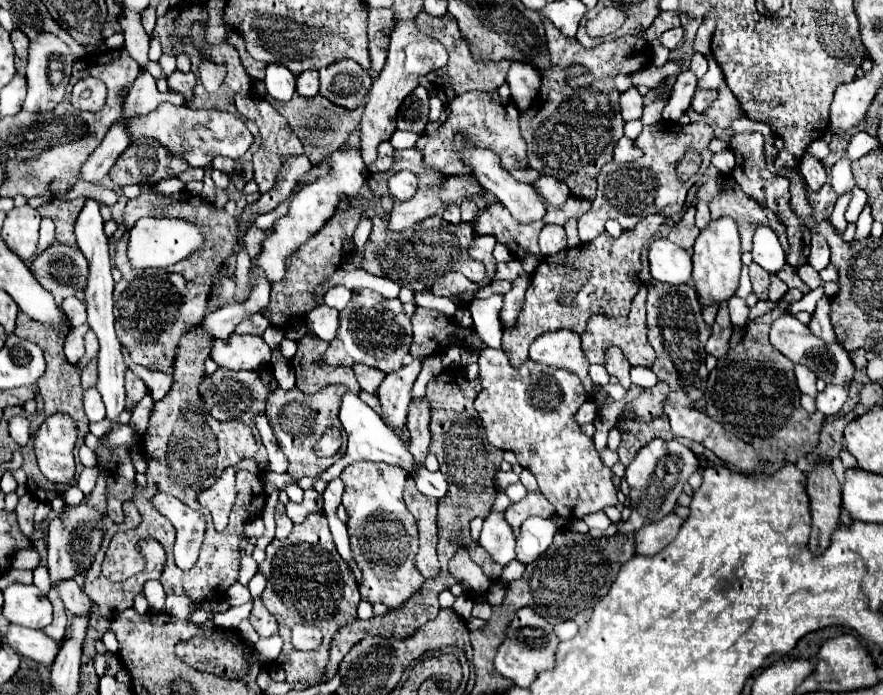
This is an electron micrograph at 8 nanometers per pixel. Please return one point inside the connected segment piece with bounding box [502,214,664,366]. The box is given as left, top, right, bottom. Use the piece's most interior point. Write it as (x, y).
(599, 277)

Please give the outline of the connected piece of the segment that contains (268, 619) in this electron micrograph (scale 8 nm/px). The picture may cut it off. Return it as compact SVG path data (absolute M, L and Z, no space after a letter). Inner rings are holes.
M254 600L254 608L252 608L252 614L248 620L260 638L270 638L270 636L278 634L276 618L272 618L272 614L268 614L268 610L264 610L264 604L260 600Z

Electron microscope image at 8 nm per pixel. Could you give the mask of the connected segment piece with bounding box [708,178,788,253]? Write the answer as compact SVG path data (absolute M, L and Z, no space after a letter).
M732 178L720 180L720 192L716 198L712 198L708 202L708 206L710 206L712 220L718 220L722 216L734 218L734 222L738 224L743 253L751 251L752 237L758 226L772 228L776 232L782 248L788 252L788 240L786 240L784 224L776 218L774 212L770 212L768 208L764 208L758 202L754 202L752 198L748 198Z

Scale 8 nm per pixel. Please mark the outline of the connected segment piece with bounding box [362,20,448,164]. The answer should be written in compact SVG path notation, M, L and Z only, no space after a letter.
M414 20L396 24L396 30L392 32L392 38L390 38L386 64L384 64L378 80L374 80L368 102L362 112L362 158L366 164L376 160L376 146L384 140L390 140L390 136L394 134L398 106L412 92L412 88L418 86L418 78L430 74L432 70L442 68L446 64L446 60L448 60L446 48L438 40L420 34L416 30Z

